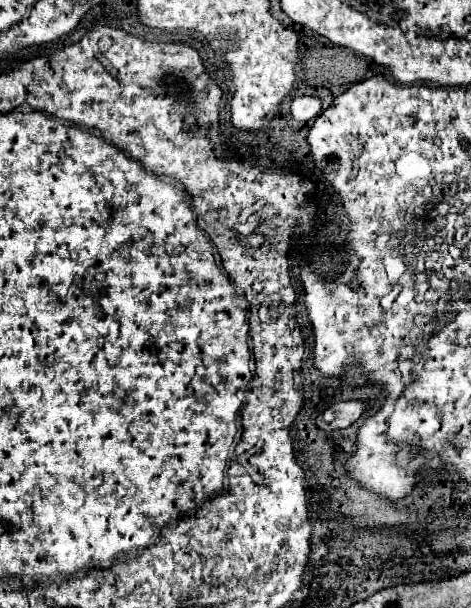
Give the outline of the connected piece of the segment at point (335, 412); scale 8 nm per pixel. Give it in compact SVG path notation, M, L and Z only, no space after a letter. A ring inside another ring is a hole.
M335 402L323 414L317 416L317 426L325 432L333 432L339 428L351 426L365 410L365 402Z

